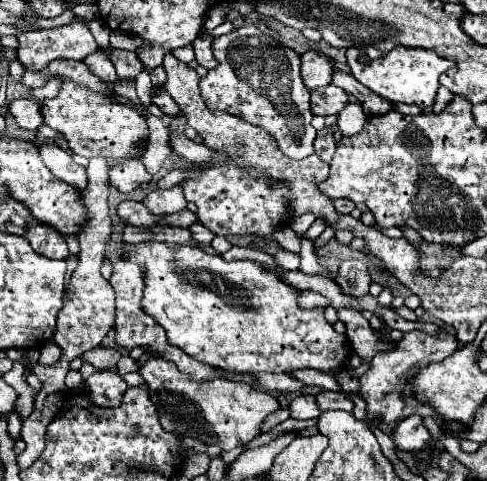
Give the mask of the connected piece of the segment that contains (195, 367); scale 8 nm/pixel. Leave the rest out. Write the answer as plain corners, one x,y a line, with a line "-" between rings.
119,256
115,262
113,262
113,276
109,280
109,284
113,286
115,290
115,296
117,296
117,324
115,324
115,344
121,348
121,350
133,350
133,348
143,348
145,352
149,352
151,356
155,358
163,358
163,360
171,360
177,364
177,368
181,368
183,374
191,376
193,380
197,382
209,382
213,378
219,378
219,376
225,376
225,374
231,374
223,368
215,368
215,366
209,366
209,364
203,364
199,362
197,358
185,354
181,348
175,348
173,344
167,342
167,336
165,336
165,330
157,324
157,320
153,316
149,316
143,306
141,306
141,298
143,298
143,290
145,290
145,268
137,262
131,262
127,260
125,256

